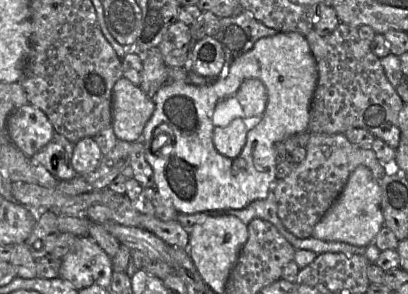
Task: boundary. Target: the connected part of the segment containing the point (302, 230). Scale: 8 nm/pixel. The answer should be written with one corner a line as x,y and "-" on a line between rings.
312,132
305,159
284,179
276,180
273,192
278,203
278,216
285,228
300,239
312,236
315,225
334,204
350,174
359,166
366,166
374,178
381,180
386,170
373,150
349,142
345,134

